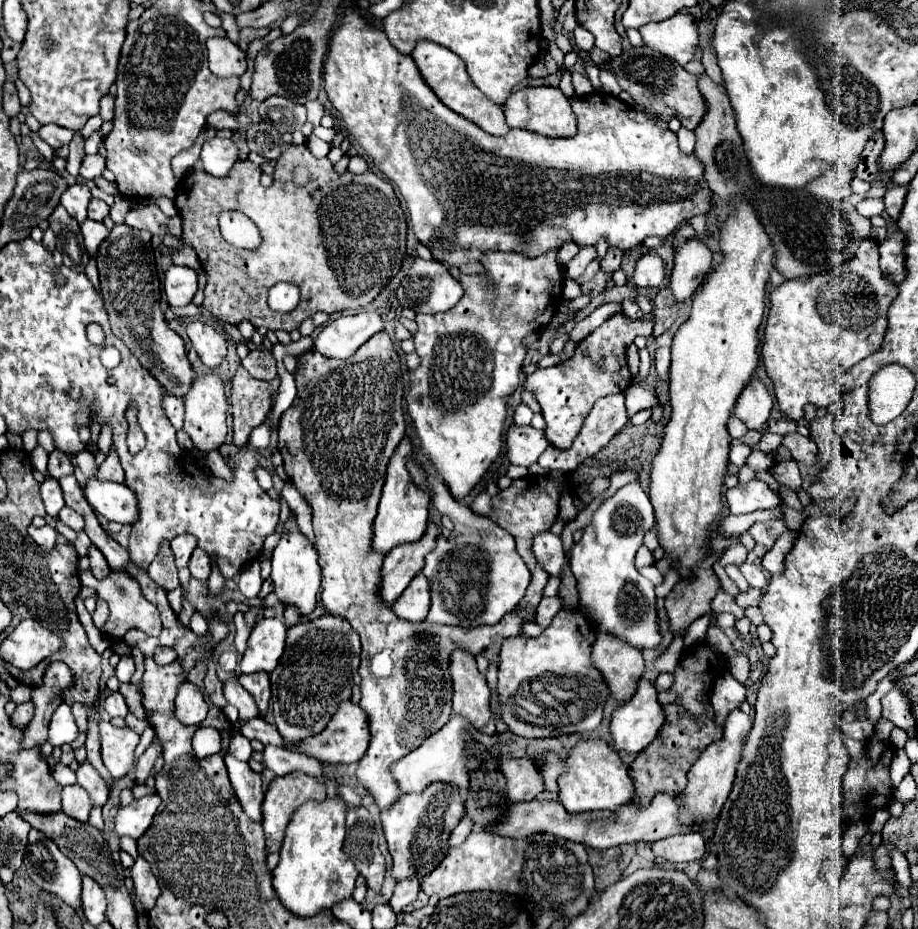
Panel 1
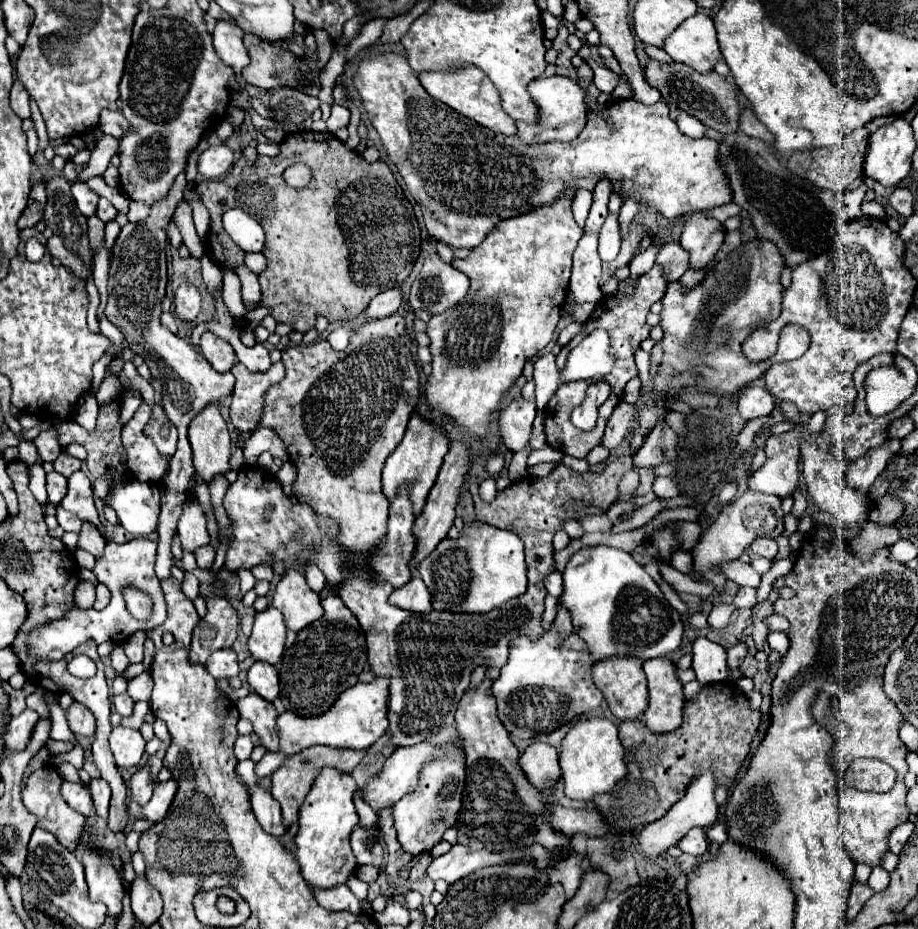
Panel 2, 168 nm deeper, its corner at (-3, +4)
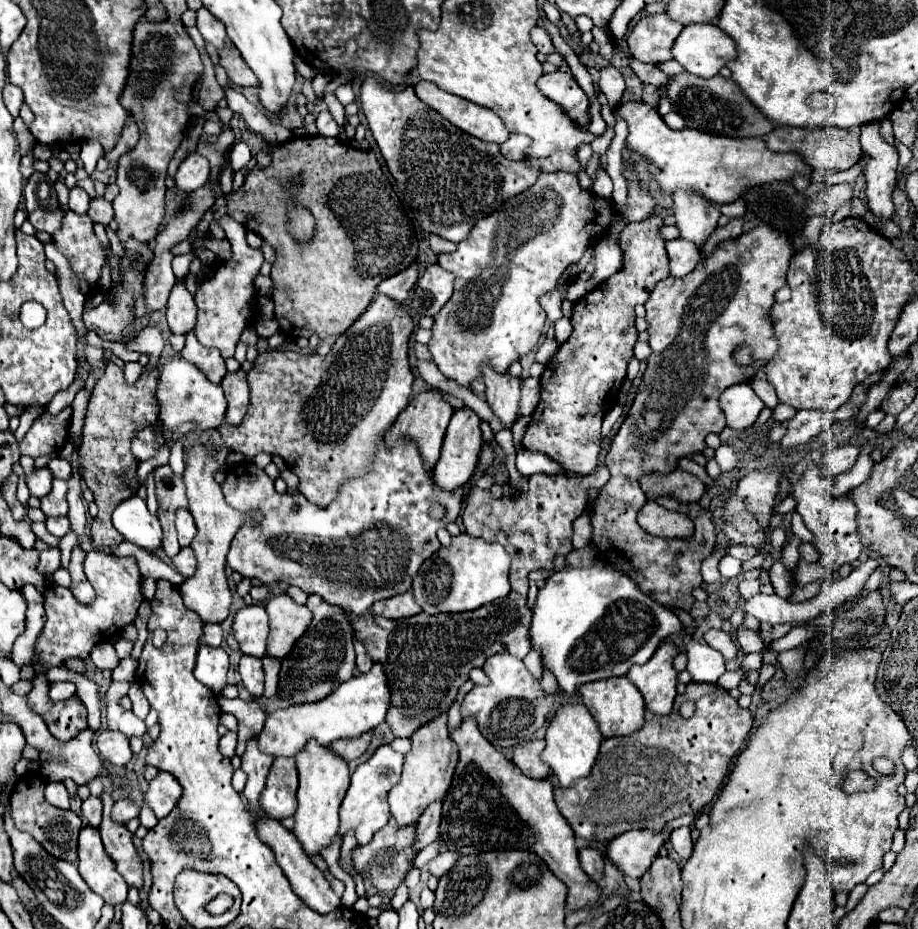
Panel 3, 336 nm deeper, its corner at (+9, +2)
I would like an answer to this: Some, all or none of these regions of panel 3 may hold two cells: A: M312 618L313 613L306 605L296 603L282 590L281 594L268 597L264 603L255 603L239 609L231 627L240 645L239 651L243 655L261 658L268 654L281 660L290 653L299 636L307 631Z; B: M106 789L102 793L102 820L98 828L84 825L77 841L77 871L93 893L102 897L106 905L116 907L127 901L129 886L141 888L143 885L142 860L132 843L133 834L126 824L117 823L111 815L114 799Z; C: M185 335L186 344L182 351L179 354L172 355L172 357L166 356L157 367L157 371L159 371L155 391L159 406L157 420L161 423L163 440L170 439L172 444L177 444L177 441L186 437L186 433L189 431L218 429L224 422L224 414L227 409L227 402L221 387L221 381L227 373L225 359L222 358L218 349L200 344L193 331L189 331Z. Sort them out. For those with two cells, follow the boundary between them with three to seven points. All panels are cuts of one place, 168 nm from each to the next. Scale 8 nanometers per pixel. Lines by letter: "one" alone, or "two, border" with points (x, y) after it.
A: two, border (264, 603), (264, 610), (268, 617), (267, 653)
B: two, border (97, 828), (105, 852), (113, 861), (115, 869), (128, 886)
C: two, border (179, 353), (183, 358), (194, 364), (212, 382), (220, 384)

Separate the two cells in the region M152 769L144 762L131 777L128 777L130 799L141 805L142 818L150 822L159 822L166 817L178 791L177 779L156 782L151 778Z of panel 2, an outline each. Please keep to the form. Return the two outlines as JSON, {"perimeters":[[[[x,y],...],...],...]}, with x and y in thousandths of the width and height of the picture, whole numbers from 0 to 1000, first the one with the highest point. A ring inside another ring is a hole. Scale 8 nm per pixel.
{"perimeters":[[[[157,820],[143,836],[139,836],[139,848],[142,860],[150,864],[150,867],[159,868],[163,862],[170,841],[164,837],[166,828],[162,827],[162,821]]],[[[185,837],[181,842],[170,842],[163,862],[159,864],[159,868],[154,869],[155,881],[163,885],[176,884],[187,868],[193,851],[193,839]]]]}

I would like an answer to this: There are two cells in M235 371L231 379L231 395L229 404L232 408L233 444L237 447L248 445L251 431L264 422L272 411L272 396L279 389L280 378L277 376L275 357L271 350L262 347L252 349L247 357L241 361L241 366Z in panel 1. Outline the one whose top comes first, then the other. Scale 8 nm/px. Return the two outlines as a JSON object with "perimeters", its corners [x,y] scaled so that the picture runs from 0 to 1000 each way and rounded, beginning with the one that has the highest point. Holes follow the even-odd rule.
{"perimeters":[[[[285,374],[275,376],[269,384],[263,389],[273,406],[286,410],[296,410],[302,406],[302,394],[300,384],[295,377]]],[[[261,394],[252,408],[249,435],[253,439],[254,478],[258,481],[270,479],[273,464],[288,454],[296,442],[296,426],[304,419],[305,407],[296,410],[278,408]]]]}

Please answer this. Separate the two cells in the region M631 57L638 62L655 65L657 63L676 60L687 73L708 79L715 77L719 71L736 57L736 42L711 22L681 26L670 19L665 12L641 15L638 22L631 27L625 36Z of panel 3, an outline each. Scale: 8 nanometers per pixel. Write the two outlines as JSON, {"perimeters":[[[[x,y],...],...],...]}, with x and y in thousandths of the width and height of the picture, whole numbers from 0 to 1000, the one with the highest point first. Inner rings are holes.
{"perimeters":[[[[724,13],[706,14],[683,34],[680,48],[695,67],[714,70],[733,65],[731,53],[743,31]]],[[[775,24],[744,28],[734,50],[732,62],[748,79],[771,85],[802,61],[802,45]]]]}

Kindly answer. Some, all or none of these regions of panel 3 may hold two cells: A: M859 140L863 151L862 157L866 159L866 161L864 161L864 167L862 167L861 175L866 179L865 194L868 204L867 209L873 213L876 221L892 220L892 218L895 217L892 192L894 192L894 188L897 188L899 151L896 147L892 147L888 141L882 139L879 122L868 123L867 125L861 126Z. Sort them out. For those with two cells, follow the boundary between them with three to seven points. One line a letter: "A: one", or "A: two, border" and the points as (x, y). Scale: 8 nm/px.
A: one

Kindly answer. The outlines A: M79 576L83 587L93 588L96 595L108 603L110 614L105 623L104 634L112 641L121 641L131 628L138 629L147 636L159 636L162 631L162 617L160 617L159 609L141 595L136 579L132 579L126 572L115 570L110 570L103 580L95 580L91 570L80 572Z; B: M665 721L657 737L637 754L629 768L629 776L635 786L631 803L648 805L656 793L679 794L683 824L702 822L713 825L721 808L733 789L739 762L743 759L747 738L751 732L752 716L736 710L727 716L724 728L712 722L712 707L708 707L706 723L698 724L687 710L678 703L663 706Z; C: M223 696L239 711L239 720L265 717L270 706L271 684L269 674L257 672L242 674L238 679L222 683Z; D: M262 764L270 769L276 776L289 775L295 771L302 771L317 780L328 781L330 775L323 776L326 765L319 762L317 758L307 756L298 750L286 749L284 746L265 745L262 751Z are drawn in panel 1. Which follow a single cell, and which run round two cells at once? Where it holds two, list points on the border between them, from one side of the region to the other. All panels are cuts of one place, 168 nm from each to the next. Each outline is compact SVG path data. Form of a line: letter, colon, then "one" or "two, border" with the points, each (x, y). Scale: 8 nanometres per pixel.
A: one
B: two, border (724, 728), (722, 735), (713, 741), (688, 769), (686, 784), (679, 794)
C: two, border (238, 679), (238, 682), (251, 695), (258, 708), (259, 715)
D: one

